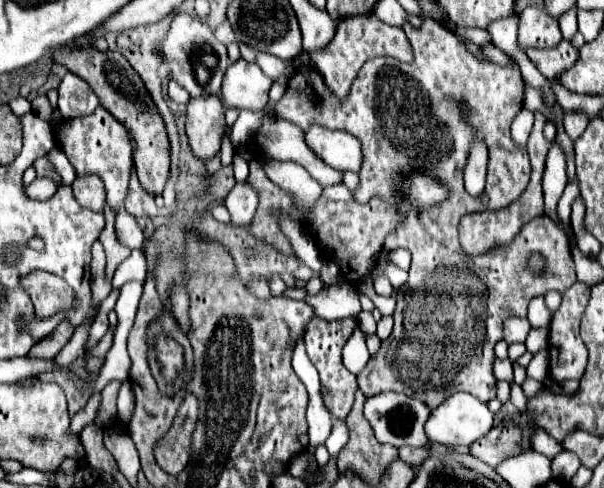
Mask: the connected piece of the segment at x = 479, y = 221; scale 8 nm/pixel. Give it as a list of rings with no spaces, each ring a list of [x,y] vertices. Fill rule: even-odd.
[[[539,112],[534,113],[534,124],[527,142],[531,176],[525,192],[521,194],[521,198],[517,202],[513,202],[513,204],[503,208],[503,210],[495,210],[495,212],[485,210],[485,212],[477,212],[477,214],[461,218],[459,238],[461,238],[461,246],[465,248],[467,254],[471,254],[471,256],[485,254],[485,252],[493,252],[493,248],[509,244],[519,234],[521,224],[527,224],[529,220],[537,218],[543,212],[542,177],[545,170],[545,158],[547,158],[547,152],[551,148],[551,142],[546,140],[542,132],[542,121],[544,121],[543,114],[539,114]]]

